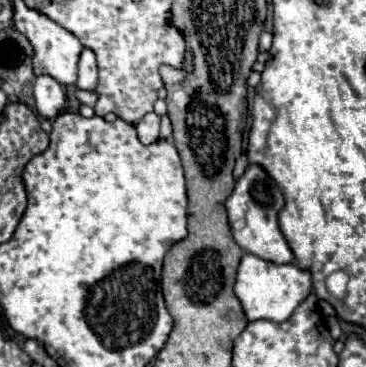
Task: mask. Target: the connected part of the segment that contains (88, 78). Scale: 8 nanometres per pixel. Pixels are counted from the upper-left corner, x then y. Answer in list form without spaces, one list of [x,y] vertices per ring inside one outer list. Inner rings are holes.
[[[85,48],[81,52],[81,60],[79,60],[77,88],[81,88],[81,90],[95,90],[95,84],[97,84],[97,62],[95,62],[95,54]]]

